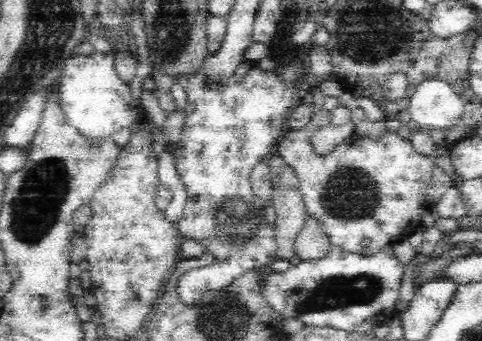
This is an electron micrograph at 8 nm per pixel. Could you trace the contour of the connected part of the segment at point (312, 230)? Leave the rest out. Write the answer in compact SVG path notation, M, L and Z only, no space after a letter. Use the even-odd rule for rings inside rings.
M308 217L296 240L296 255L302 261L322 260L326 258L331 247L318 223L312 217Z

